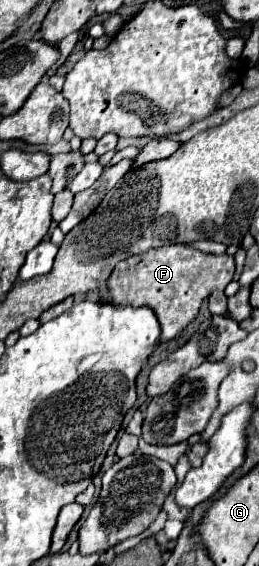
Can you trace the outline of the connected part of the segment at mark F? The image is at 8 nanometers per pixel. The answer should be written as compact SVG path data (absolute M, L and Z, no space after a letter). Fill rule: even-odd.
M170 244L120 262L108 278L110 302L130 306L150 306L162 326L160 340L172 340L192 322L204 298L214 290L224 290L234 276L234 258L228 254L206 254L182 244Z

